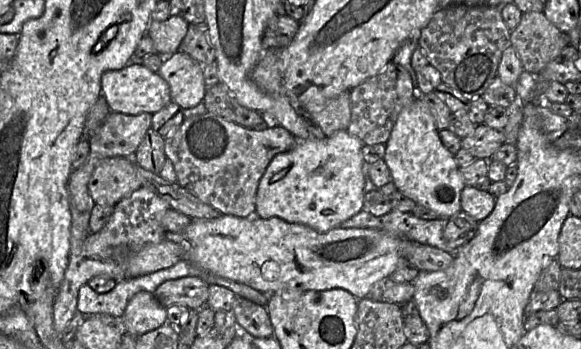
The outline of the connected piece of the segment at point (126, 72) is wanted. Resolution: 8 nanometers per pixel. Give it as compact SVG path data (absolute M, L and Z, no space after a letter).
M143 64L126 65L119 70L108 70L101 79L102 95L105 97L111 111L138 115L154 114L172 102L169 84L158 72L153 72Z

